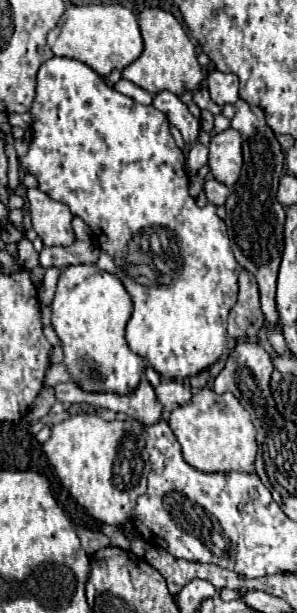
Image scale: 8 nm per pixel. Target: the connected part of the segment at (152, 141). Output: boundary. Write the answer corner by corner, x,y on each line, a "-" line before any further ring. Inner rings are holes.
52,57
40,67
38,83
36,83
36,97
34,97
30,113
34,119
32,141
30,141
30,149
28,149
26,157
20,161
20,167
38,179
40,191
50,195
54,201
66,203
70,207
72,215
80,217
90,227
94,243
114,259
116,277
122,281
122,285
126,287
126,291
134,303
132,317
126,325
126,341
128,341
130,349
136,355
140,355
142,359
146,359
162,375
162,379
176,379
176,377
184,379
188,375
196,375
196,373
208,369
210,365
214,365
228,345
226,343
226,317
228,317
230,309
236,305
238,275
240,275
242,267
236,263
236,259
232,255
226,225
218,217
216,205
198,207
196,201
190,197
188,175
186,175
186,157
170,133
170,121
166,119
166,115
160,113
158,109
154,109
152,105
140,105
134,99
114,91
88,65
84,65
82,61
76,61
76,59
68,59
68,57

